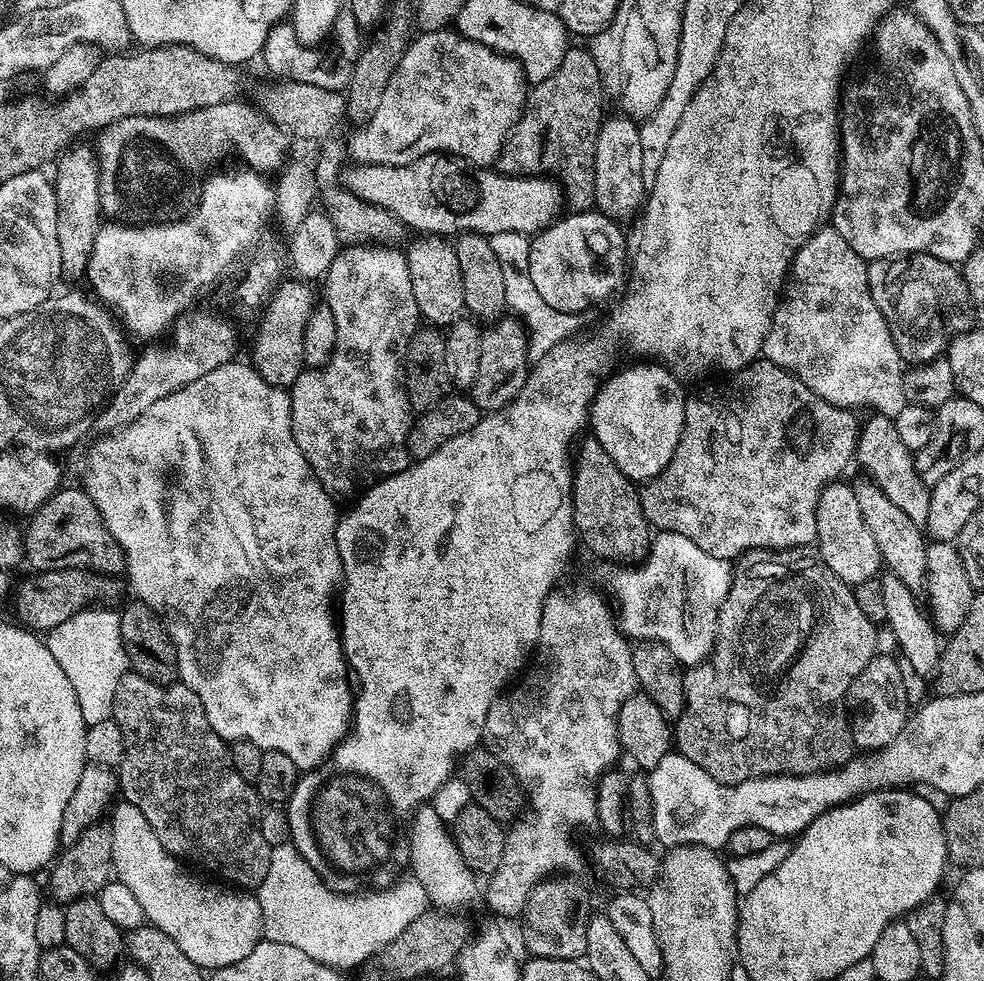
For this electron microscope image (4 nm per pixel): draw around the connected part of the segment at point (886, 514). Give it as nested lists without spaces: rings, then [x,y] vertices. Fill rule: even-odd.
[[[868,482],[863,483],[855,485],[858,510],[862,510],[862,518],[866,522],[866,527],[870,529],[874,543],[878,546],[883,567],[888,568],[887,571],[890,575],[898,578],[898,582],[902,582],[902,586],[906,586],[906,590],[910,590],[913,594],[923,593],[928,578],[928,571],[926,570],[928,544],[921,525],[919,528],[912,521],[915,519],[895,500],[889,499],[880,488]]]

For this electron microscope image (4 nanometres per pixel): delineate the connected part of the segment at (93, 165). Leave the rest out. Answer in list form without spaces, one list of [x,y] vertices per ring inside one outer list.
[[[77,143],[59,157],[54,187],[58,202],[58,250],[62,250],[61,273],[72,280],[85,275],[94,250],[94,238],[102,223],[100,211],[100,161],[91,143]]]

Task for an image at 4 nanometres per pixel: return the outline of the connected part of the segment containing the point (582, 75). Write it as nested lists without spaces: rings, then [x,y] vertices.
[[[569,47],[562,66],[529,91],[524,114],[508,137],[499,163],[512,163],[520,174],[543,174],[555,180],[564,190],[569,209],[577,213],[589,211],[596,199],[594,154],[600,125],[606,119],[604,100],[604,84],[591,51],[587,47]]]

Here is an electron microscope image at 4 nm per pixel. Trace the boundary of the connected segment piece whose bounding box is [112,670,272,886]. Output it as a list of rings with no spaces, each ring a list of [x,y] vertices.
[[[129,670],[122,678],[122,682],[118,682],[118,690],[112,707],[112,719],[116,721],[116,725],[122,730],[122,738],[124,739],[124,761],[121,762],[118,769],[119,791],[127,803],[138,806],[138,810],[142,810],[150,830],[154,830],[154,838],[158,838],[160,845],[169,854],[175,856],[177,860],[181,862],[189,860],[190,863],[197,864],[198,867],[205,868],[206,871],[213,872],[216,876],[225,876],[228,880],[237,880],[240,883],[237,885],[244,886],[247,880],[253,880],[253,885],[260,885],[268,872],[268,860],[272,857],[270,843],[268,844],[263,830],[260,829],[262,801],[257,796],[255,787],[249,781],[244,780],[242,774],[238,774],[238,770],[234,770],[229,745],[210,726],[210,722],[206,718],[206,710],[198,698],[198,694],[194,694],[194,690],[190,690],[179,682],[167,686],[155,684],[139,676],[137,672]]]

